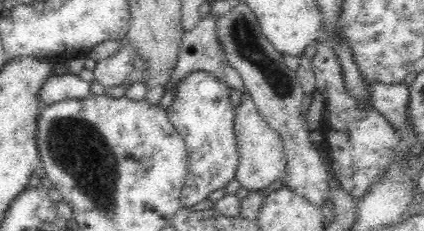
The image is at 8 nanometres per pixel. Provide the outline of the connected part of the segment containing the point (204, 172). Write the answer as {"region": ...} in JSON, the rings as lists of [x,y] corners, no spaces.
{"region":[[[192,72],[184,76],[176,88],[178,93],[174,102],[164,110],[187,146],[189,168],[180,202],[182,207],[192,207],[206,200],[214,190],[224,188],[236,175],[241,160],[234,133],[236,108],[231,104],[231,89],[210,72]]]}

